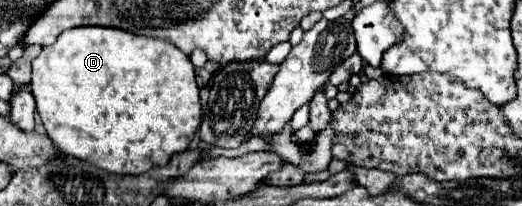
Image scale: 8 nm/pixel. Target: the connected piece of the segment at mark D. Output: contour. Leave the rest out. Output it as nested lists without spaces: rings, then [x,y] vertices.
[[[76,27],[76,29],[66,29],[54,45],[42,47],[40,55],[32,61],[32,83],[30,83],[32,95],[36,99],[36,107],[42,119],[42,125],[48,133],[48,137],[54,141],[56,147],[60,147],[64,153],[74,155],[76,159],[84,159],[104,171],[118,173],[118,175],[142,175],[150,171],[154,165],[166,165],[172,155],[186,151],[190,147],[190,141],[194,139],[200,121],[202,121],[202,105],[200,105],[200,89],[196,85],[196,75],[194,75],[194,65],[190,59],[178,49],[172,47],[168,41],[152,39],[146,35],[132,35],[128,31],[116,31],[114,27]]]

